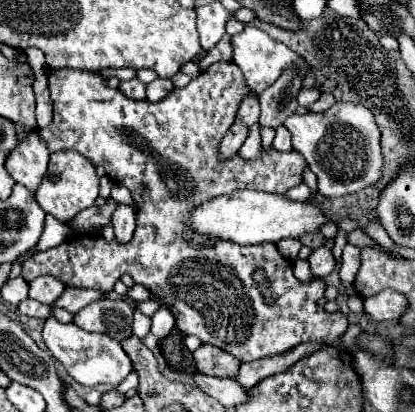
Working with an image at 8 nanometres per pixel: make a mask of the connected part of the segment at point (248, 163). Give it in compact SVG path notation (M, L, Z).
M214 63L198 79L190 81L184 89L172 89L158 103L128 99L122 91L108 87L108 81L96 71L50 71L48 89L54 105L54 119L48 127L38 129L38 135L42 135L50 153L72 149L84 155L90 163L102 165L110 179L126 185L132 199L138 203L136 231L130 243L118 243L116 239L106 241L100 235L76 235L58 247L38 251L24 261L22 275L26 281L36 279L38 275L52 275L68 287L110 291L122 275L130 275L136 283L150 289L152 295L176 315L176 325L184 335L196 335L202 343L220 347L240 359L240 363L250 363L266 355L278 355L306 341L336 341L346 333L350 323L344 313L328 313L318 307L318 299L324 297L326 289L324 279L296 279L292 263L278 253L274 243L250 247L226 241L218 243L218 239L206 239L206 235L194 235L194 231L186 231L186 227L182 227L186 211L192 211L198 203L206 203L206 199L216 199L218 195L238 189L286 193L302 183L302 169L306 167L306 161L294 151L282 153L274 147L262 147L256 159L244 159L240 155L222 159L218 141L224 131L228 131L248 91L238 65Z

